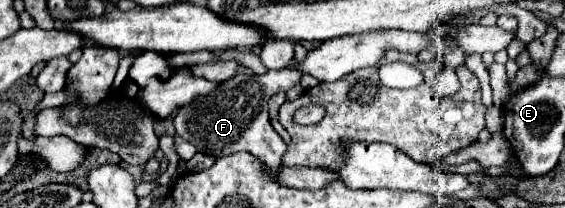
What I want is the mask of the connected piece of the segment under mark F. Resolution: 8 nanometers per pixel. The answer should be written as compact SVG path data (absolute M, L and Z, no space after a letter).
M269 70L261 76L257 74L237 74L235 78L221 82L215 94L207 94L207 98L199 98L199 102L191 102L191 106L183 106L173 118L175 130L181 138L195 144L199 152L213 154L215 158L233 154L233 152L251 152L259 160L263 160L271 170L279 172L283 168L281 158L287 150L287 144L279 138L279 134L269 124L267 102L273 94L291 90L301 80L299 70Z

